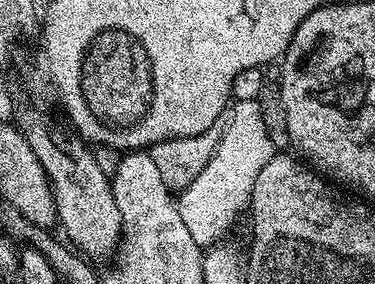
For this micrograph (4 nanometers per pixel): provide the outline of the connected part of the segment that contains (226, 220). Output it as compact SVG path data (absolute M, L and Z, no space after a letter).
M236 101L222 123L219 143L208 163L188 186L178 191L177 207L182 223L189 228L189 236L207 244L222 239L219 237L234 224L235 217L248 209L253 180L257 180L257 172L269 164L274 153L276 149L269 140L269 132L265 132L258 101Z

